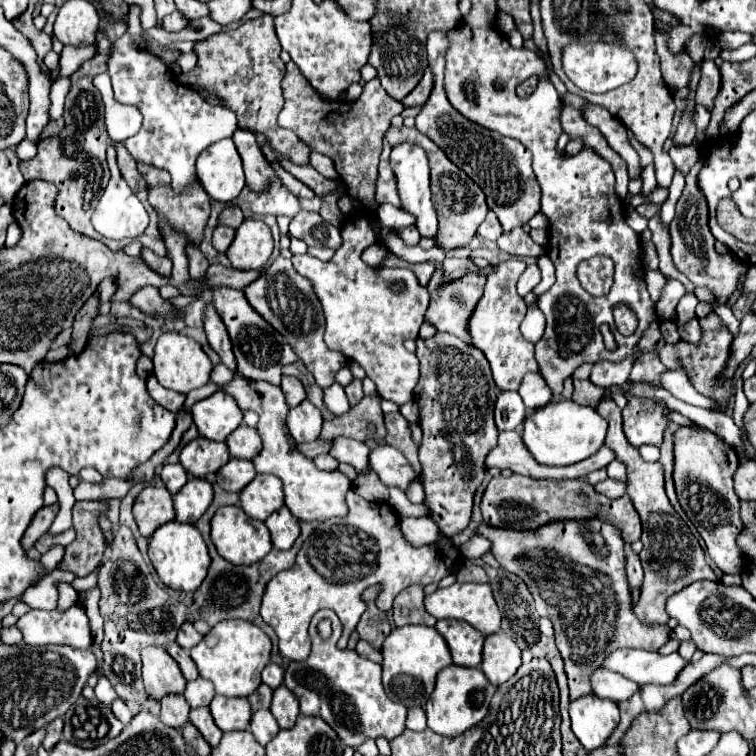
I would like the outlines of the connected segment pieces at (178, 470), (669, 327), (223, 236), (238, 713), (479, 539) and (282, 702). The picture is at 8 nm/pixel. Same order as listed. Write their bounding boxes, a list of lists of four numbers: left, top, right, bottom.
[[161,464,187,494],[660,321,681,344],[213,226,235,252],[211,696,251,730],[459,536,491,558],[271,684,299,728]]

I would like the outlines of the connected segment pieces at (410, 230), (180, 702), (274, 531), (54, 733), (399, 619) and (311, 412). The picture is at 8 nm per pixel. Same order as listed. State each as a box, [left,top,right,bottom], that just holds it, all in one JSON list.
[[399,226,421,246],[159,696,191,728],[265,506,299,550],[43,720,63,750],[393,586,435,626],[287,400,323,442]]

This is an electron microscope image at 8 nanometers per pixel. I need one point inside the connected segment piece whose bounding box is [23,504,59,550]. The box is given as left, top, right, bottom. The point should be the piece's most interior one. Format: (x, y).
(42, 520)

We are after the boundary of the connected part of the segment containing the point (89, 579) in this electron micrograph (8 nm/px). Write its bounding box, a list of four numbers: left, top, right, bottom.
[71,569,98,593]

